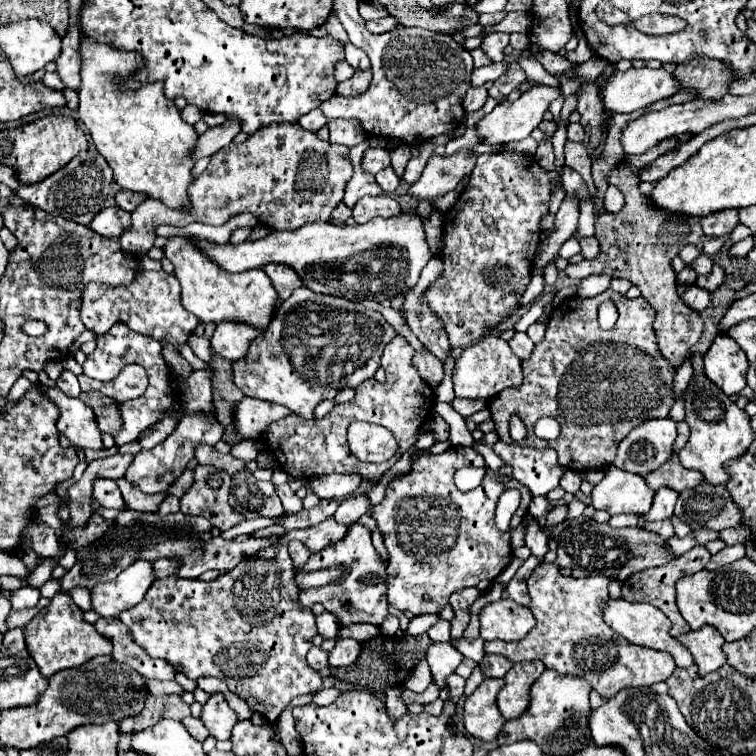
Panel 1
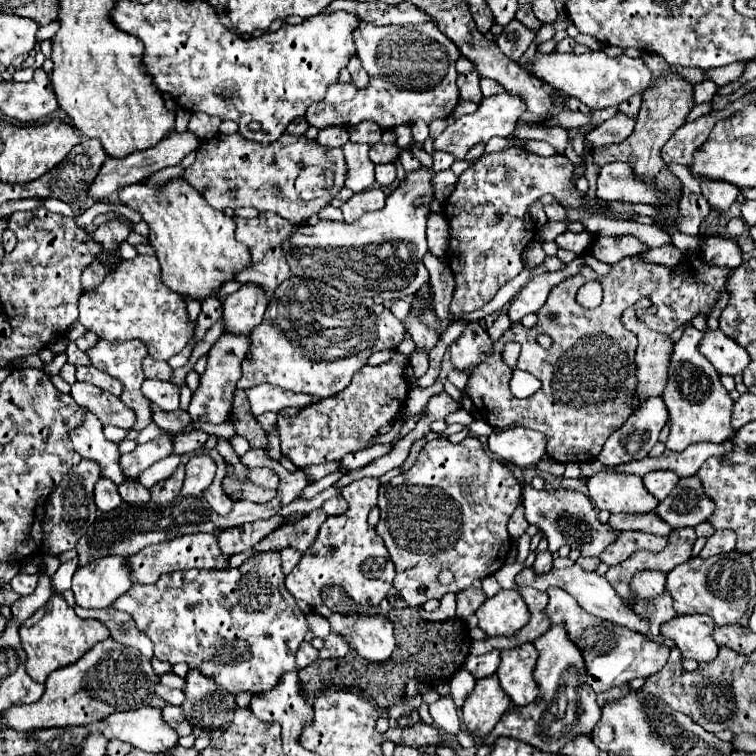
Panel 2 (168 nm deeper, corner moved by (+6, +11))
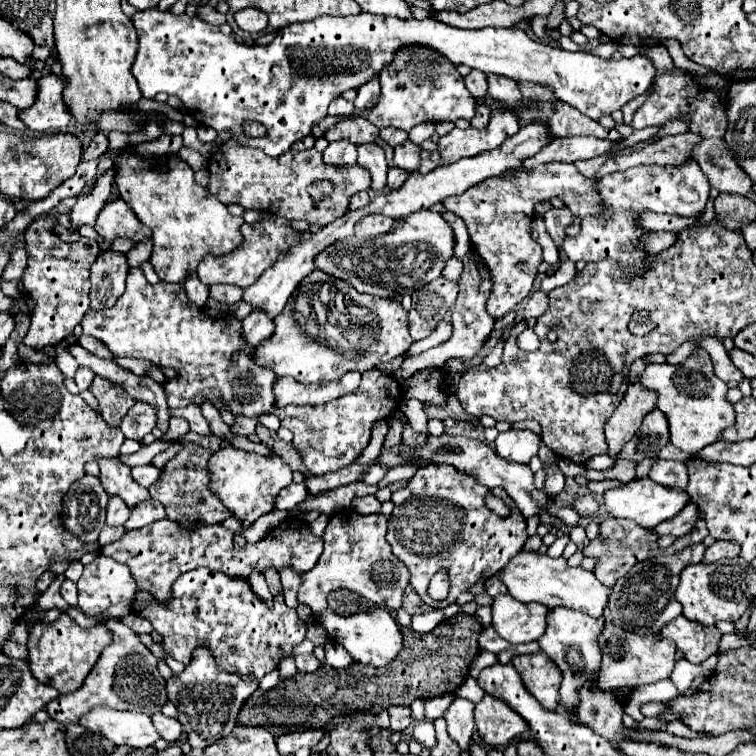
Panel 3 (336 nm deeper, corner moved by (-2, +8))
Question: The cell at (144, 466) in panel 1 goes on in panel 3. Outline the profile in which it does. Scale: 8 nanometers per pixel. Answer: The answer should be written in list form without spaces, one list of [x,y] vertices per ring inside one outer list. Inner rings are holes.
[[[251,312],[245,320],[243,320],[243,332],[241,332],[241,340],[245,342],[247,348],[255,350],[261,342],[265,342],[273,332],[273,320],[265,320],[265,316],[261,316],[261,312]]]

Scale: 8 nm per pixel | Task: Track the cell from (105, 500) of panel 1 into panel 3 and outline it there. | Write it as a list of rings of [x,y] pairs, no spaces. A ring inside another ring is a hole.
[[[109,496],[107,504],[107,524],[109,526],[123,526],[129,518],[131,510],[119,496]]]

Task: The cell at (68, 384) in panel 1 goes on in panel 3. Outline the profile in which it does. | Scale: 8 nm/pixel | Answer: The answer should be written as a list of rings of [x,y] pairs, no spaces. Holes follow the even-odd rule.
[[[79,368],[77,374],[75,374],[75,382],[77,382],[79,390],[87,390],[89,384],[91,384],[91,380],[93,380],[93,376],[95,376],[93,370],[89,370],[89,368]]]

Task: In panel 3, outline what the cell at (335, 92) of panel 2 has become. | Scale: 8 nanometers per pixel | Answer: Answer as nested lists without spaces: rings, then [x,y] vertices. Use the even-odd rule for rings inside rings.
[[[337,98],[335,102],[329,104],[329,114],[335,114],[335,116],[347,116],[347,114],[353,114],[355,112],[355,106],[353,102],[345,100],[345,98]]]

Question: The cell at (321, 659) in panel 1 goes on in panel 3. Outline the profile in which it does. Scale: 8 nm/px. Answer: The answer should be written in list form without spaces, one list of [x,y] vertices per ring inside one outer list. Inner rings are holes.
[[[299,654],[295,656],[295,664],[299,668],[299,672],[315,672],[321,662],[315,658],[315,654]]]

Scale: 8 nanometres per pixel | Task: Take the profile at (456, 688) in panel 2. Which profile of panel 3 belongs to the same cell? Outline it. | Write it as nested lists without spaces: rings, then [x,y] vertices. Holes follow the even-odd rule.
[[[457,698],[445,712],[447,732],[463,752],[467,752],[475,728],[473,722],[473,702],[467,698]]]

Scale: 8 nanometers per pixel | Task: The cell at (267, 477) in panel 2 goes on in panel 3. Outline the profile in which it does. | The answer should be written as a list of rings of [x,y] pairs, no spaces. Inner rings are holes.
[[[219,448],[209,458],[211,468],[211,488],[217,490],[221,502],[233,512],[237,520],[245,526],[253,524],[257,518],[273,510],[275,496],[281,488],[291,484],[291,468],[281,462],[279,456],[259,456],[255,452],[245,452],[237,448]]]

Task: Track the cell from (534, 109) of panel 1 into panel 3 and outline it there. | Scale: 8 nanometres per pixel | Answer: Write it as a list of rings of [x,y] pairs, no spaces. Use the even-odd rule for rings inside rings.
[[[495,108],[491,112],[489,124],[479,130],[469,126],[467,130],[453,128],[447,136],[439,138],[439,154],[443,164],[451,164],[461,158],[471,158],[487,150],[499,148],[507,138],[515,136],[519,132],[521,124],[517,116],[509,110]]]

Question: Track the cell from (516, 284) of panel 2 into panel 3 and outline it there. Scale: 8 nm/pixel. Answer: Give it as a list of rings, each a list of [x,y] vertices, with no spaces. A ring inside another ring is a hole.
[[[551,208],[551,210],[547,210],[547,212],[543,214],[543,220],[545,220],[547,234],[553,238],[555,246],[557,246],[557,248],[561,248],[563,240],[567,238],[565,230],[567,230],[567,228],[573,224],[575,216],[573,216],[573,214],[571,214],[567,208],[561,208],[561,210]]]

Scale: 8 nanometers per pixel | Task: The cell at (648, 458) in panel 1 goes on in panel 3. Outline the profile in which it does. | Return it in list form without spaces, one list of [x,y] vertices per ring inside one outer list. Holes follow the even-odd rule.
[[[657,408],[645,416],[639,432],[641,436],[635,436],[625,444],[623,460],[641,462],[643,458],[657,456],[659,450],[669,442],[669,422]]]

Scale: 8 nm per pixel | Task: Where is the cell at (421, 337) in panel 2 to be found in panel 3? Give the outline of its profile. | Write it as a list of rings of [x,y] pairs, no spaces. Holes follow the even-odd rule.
[[[443,276],[429,282],[421,292],[413,292],[413,308],[409,312],[409,332],[413,340],[423,340],[437,328],[447,308],[455,304],[457,292],[459,284]]]

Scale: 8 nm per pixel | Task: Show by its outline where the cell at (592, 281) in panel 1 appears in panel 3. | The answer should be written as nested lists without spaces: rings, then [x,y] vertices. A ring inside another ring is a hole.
[[[653,232],[653,234],[645,234],[645,238],[639,238],[639,248],[649,252],[649,254],[659,254],[663,250],[667,250],[675,240],[677,234],[673,232]]]

